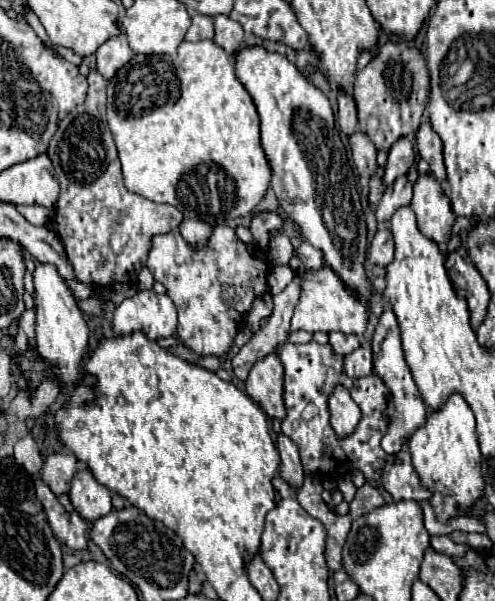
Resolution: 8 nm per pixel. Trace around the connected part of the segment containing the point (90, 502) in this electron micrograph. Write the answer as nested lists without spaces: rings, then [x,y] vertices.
[[[80,469],[74,475],[68,497],[74,505],[74,511],[90,523],[112,511],[110,491],[104,485],[100,485],[88,469]]]

